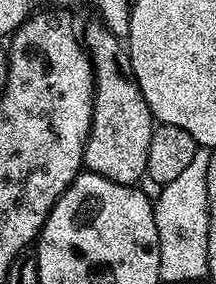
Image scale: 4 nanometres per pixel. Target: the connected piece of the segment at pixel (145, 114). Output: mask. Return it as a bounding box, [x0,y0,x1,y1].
[83,20,155,186]

